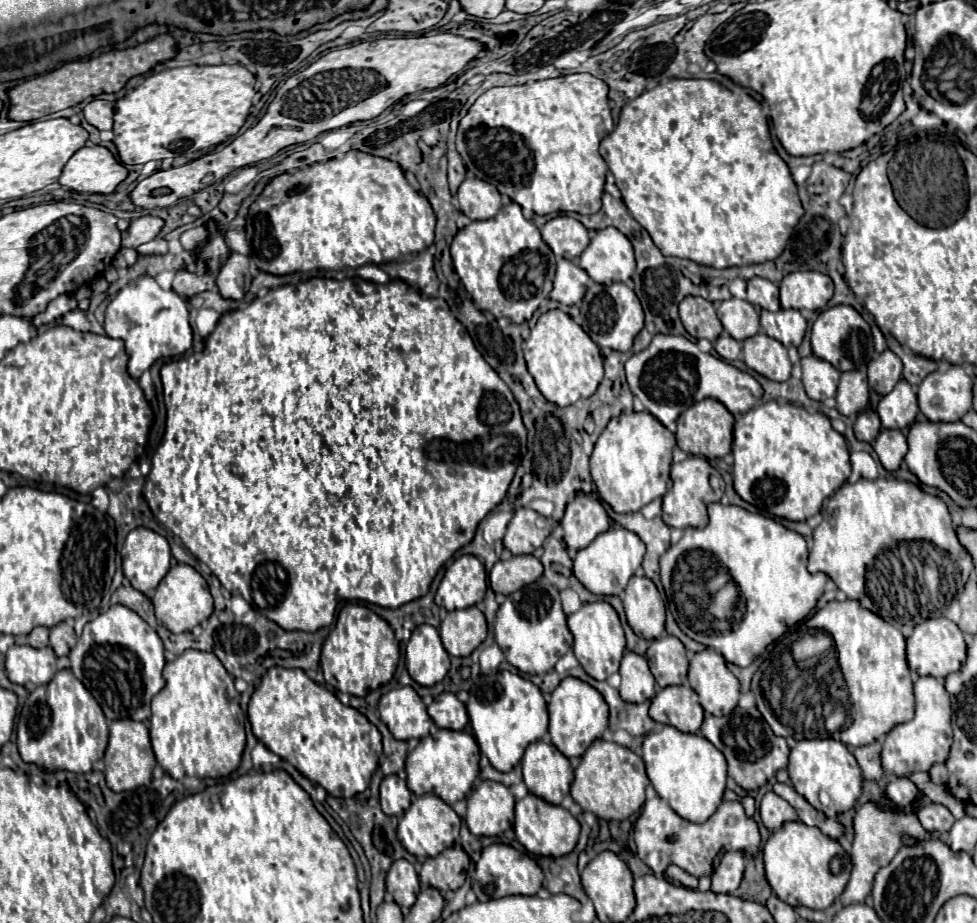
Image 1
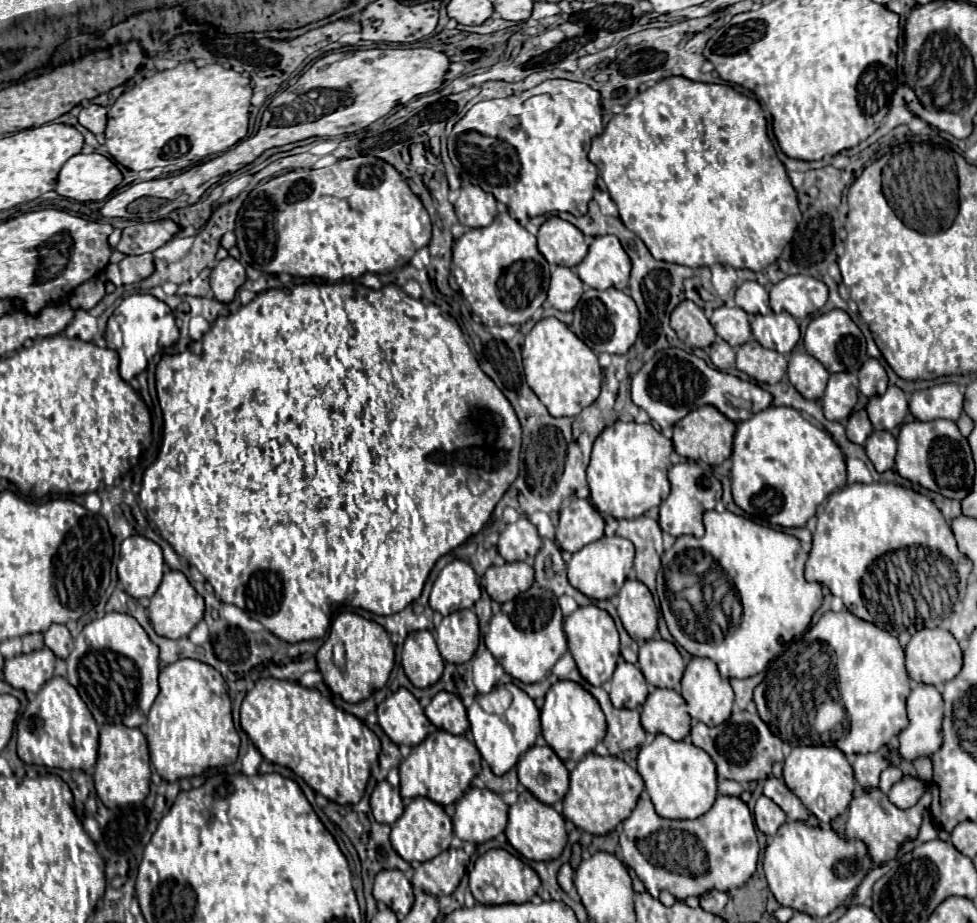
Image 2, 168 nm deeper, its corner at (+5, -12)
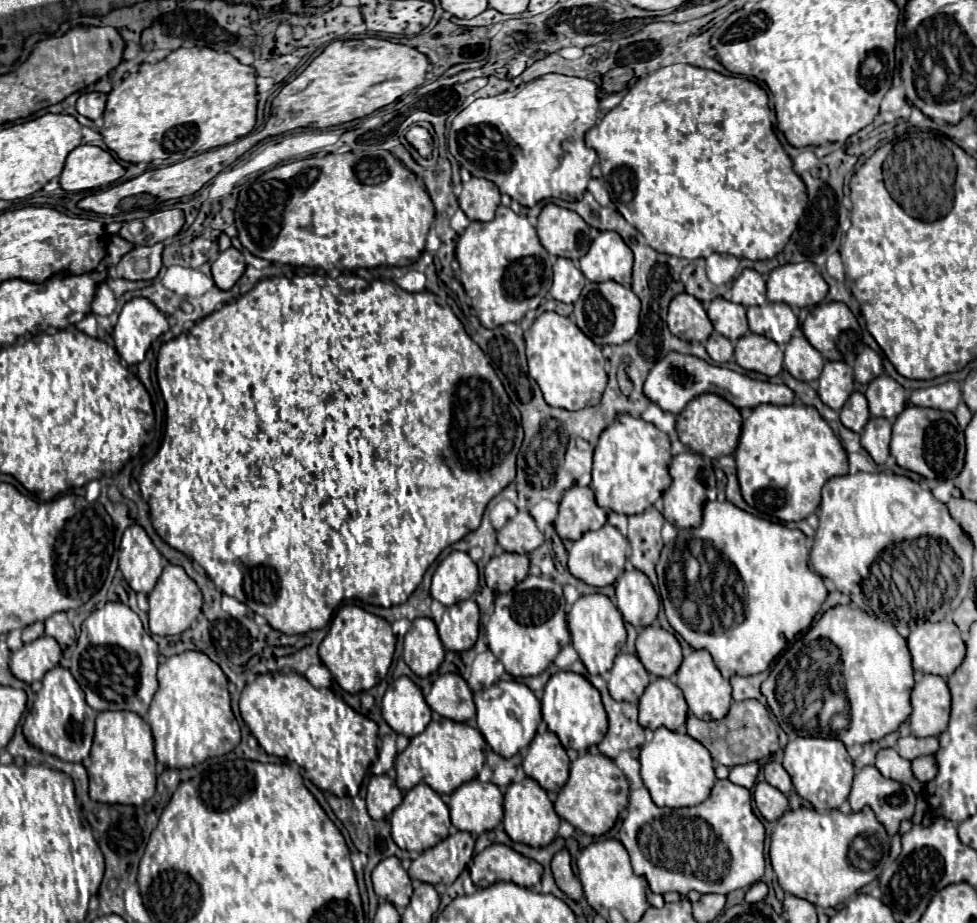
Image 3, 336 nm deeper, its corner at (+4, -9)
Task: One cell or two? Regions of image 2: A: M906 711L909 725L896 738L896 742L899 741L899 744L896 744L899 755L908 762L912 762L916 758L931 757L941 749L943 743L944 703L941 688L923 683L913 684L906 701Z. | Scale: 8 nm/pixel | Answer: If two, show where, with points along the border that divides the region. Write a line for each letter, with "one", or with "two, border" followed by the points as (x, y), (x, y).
A: one

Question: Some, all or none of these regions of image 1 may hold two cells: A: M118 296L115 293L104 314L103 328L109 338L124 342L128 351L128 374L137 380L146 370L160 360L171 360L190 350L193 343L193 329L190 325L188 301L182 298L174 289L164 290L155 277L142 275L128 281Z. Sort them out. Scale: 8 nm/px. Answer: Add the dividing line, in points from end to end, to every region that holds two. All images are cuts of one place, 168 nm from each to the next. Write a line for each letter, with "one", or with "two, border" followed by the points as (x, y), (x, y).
A: one

